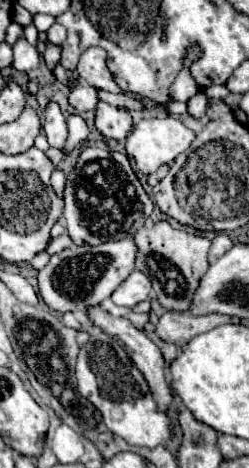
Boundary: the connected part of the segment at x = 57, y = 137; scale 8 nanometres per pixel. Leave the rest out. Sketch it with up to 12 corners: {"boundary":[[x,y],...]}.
{"boundary":[[55,102],[45,108],[43,132],[51,148],[63,150],[67,122]]}

